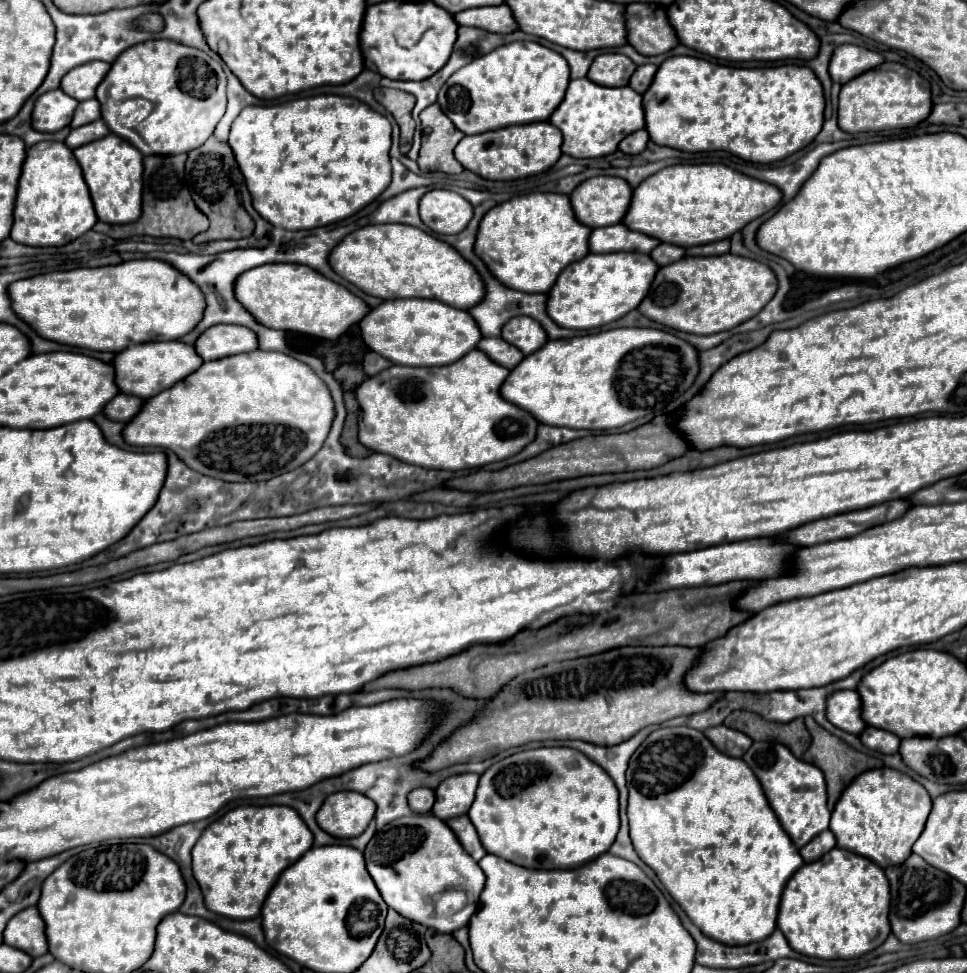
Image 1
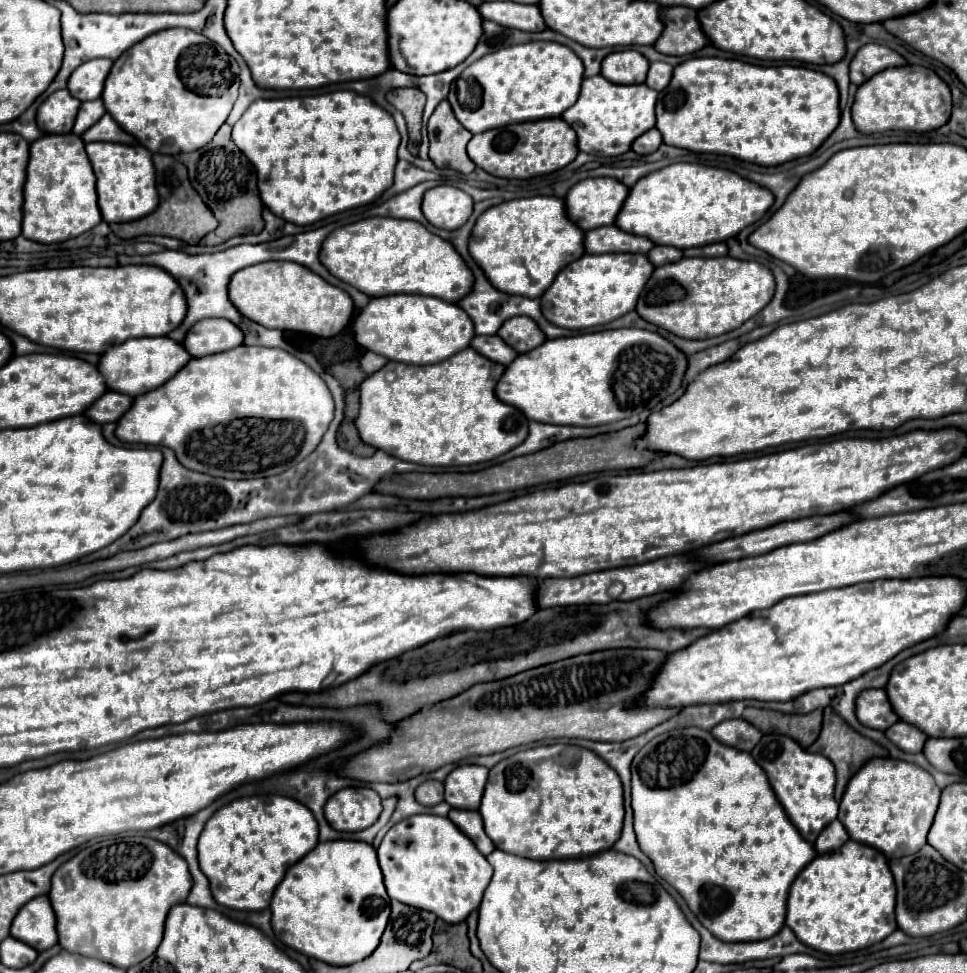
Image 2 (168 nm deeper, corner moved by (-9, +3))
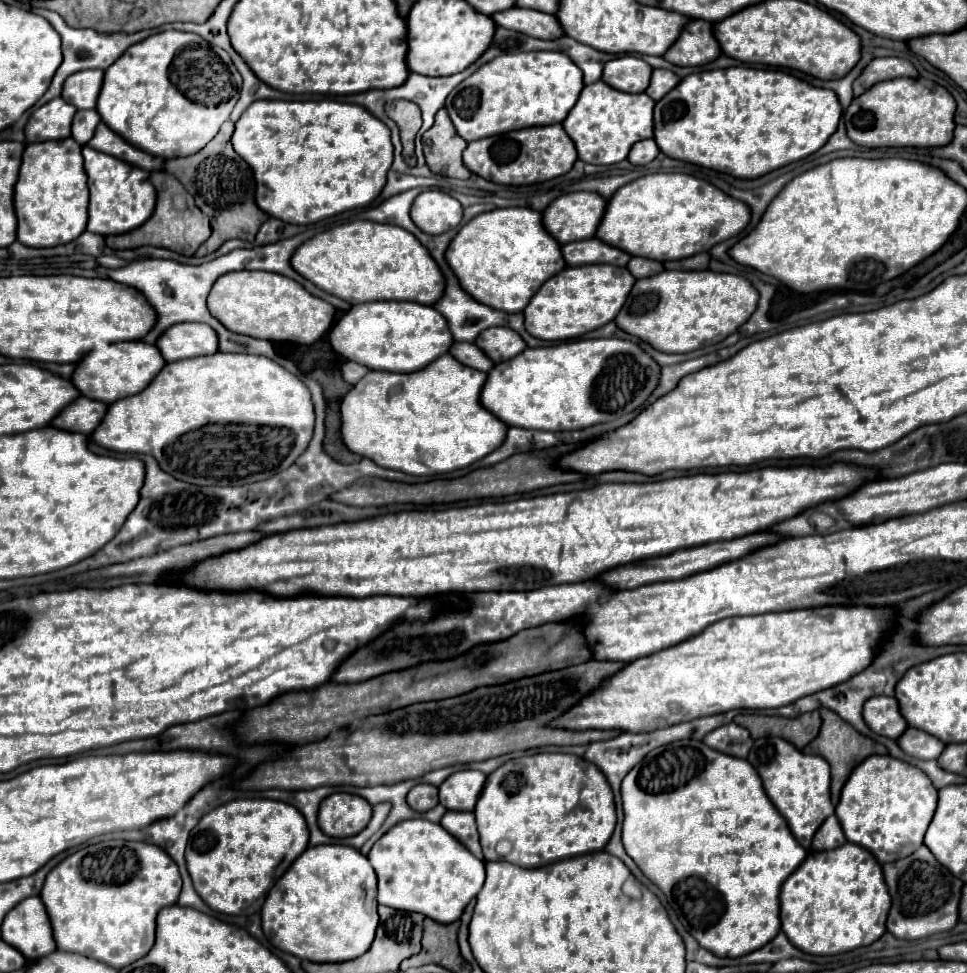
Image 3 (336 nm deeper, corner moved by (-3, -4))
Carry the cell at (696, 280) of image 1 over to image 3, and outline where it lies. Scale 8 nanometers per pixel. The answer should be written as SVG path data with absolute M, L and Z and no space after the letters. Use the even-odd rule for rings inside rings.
M663 270L661 274L635 282L627 304L615 318L617 328L641 338L659 352L685 354L719 344L743 326L757 308L757 290L741 276L717 274L711 270Z

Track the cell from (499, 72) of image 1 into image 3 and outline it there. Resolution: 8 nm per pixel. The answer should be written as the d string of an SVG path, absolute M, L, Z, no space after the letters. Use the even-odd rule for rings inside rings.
M563 52L503 54L465 78L445 102L445 108L467 142L529 126L563 122L583 90L583 72Z

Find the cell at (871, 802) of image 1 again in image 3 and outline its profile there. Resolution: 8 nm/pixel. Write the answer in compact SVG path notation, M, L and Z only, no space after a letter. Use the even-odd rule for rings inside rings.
M869 756L843 786L835 814L849 842L867 848L879 864L907 858L921 844L937 808L937 790L919 768L891 756Z

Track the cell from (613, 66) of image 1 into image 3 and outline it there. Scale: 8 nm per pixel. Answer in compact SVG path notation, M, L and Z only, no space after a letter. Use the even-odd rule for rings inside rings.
M623 56L609 60L603 68L603 82L621 92L645 92L651 80L653 68L635 56Z

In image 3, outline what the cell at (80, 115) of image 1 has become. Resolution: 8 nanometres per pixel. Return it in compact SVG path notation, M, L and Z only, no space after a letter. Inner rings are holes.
M77 110L73 118L73 126L71 126L73 140L79 144L87 144L87 140L91 140L91 136L95 134L95 128L99 122L101 118L97 110Z

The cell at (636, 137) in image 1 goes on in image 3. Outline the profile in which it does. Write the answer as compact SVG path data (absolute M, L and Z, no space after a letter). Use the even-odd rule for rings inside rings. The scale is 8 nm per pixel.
M641 140L639 144L635 144L629 152L629 162L635 166L645 166L649 164L655 156L659 154L659 146L655 144L655 140Z

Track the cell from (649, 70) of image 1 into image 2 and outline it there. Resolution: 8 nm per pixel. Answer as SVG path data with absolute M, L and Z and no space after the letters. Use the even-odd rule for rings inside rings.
M651 63L645 85L649 85L655 91L661 91L669 83L671 73L673 73L673 67L671 65L667 65L667 63Z

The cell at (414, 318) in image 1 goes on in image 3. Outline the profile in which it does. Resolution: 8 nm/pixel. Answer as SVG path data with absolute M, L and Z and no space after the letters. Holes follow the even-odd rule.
M363 302L351 306L329 330L331 348L371 370L415 372L449 352L453 344L447 320L433 306L417 302Z

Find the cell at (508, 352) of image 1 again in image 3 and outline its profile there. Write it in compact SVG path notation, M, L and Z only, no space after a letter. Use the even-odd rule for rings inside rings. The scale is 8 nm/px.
M453 342L449 348L449 354L461 364L475 368L479 372L489 372L493 366L493 362L483 352L479 352L479 348L475 348L473 342Z

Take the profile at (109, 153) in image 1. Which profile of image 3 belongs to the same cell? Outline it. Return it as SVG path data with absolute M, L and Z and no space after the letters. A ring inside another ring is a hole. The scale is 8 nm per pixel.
M83 146L83 158L91 192L89 224L87 224L89 232L101 236L123 234L139 228L139 224L145 224L151 218L151 212L155 208L155 188L149 182L149 174L145 170L125 164L123 160L97 152L89 146Z

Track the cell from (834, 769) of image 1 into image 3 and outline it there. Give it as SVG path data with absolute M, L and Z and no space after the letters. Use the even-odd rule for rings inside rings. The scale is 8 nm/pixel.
M821 708L819 712L821 712L821 718L823 718L821 730L819 730L817 738L807 748L803 748L803 752L807 752L807 754L809 752L811 754L819 754L819 756L823 756L829 762L829 766L831 766L831 802L837 804L841 788L847 782L851 770L857 764L861 764L861 760L865 760L871 754L887 754L887 748L883 744L879 744L879 742L863 736L855 728L851 728L851 724L847 724L841 716L835 716L835 712L827 710L827 708Z

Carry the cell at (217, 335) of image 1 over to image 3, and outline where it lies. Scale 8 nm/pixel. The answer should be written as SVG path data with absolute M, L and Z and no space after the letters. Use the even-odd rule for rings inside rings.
M177 324L175 328L163 332L155 346L159 348L159 352L163 352L163 358L167 362L175 362L203 354L215 354L217 336L207 324Z

